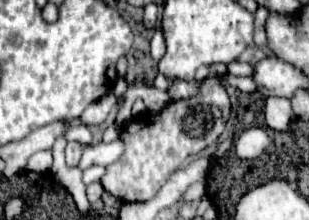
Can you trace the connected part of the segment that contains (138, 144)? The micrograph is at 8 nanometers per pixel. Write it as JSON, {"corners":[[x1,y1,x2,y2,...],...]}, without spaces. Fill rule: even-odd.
{"corners":[[213,64,209,68,209,76,201,88,209,90,211,102,207,104,205,98,191,98,167,104,159,114,145,116,141,120,129,122,123,132,121,140,125,142,125,154,105,168,101,176,101,184,107,192,111,192,121,202,145,202,151,200,161,186,169,180,169,176,187,162,189,156,199,154,207,146,215,144,225,130,229,120,229,96,223,86,223,76,227,74,227,64]]}

